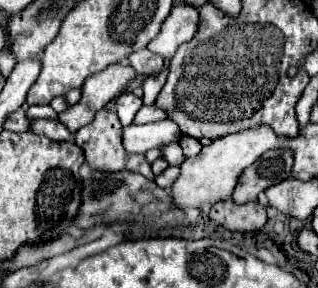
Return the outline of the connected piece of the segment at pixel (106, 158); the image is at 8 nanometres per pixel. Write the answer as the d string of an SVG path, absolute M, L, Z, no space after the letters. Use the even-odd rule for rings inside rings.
M110 108L98 110L94 120L76 132L76 144L84 150L86 162L94 170L104 170L104 172L132 170L132 172L140 172L142 176L146 176L150 180L154 178L150 162L142 154L130 154L130 152L124 150L124 146L122 146L122 124L120 124L116 112L112 112Z

